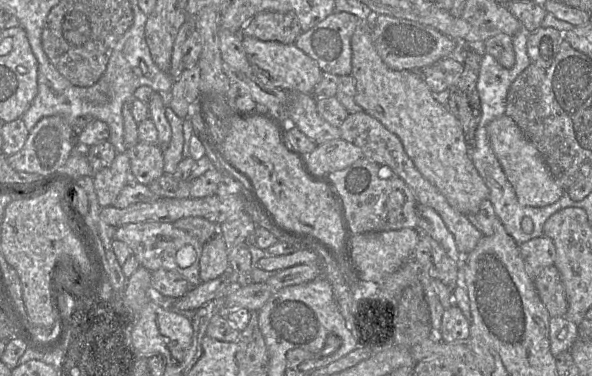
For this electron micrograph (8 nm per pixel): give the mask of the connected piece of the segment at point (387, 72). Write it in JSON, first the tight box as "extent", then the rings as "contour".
{"extent":[351,22,489,214],"contour":[[[360,22],[351,37],[355,102],[401,140],[419,172],[461,214],[478,213],[489,189],[476,170],[463,129],[456,117],[433,96],[420,71],[393,70],[377,53],[367,24]]]}

